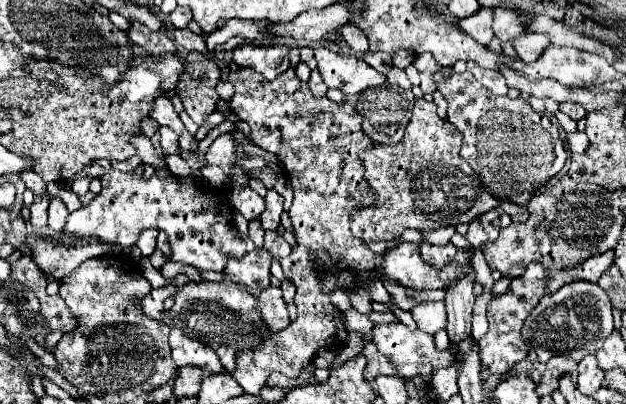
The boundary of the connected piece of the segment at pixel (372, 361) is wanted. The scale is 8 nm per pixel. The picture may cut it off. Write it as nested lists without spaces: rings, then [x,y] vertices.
[[[368,343],[362,351],[362,355],[366,357],[366,367],[364,367],[364,379],[368,383],[372,383],[378,375],[390,375],[396,377],[396,369],[392,369],[392,361],[388,361],[388,357],[384,357],[382,353],[378,353],[374,343]]]

